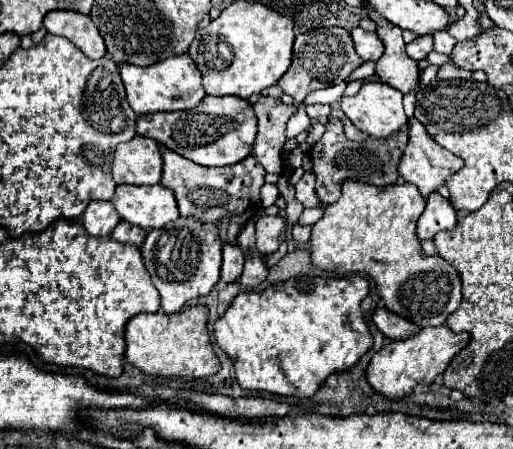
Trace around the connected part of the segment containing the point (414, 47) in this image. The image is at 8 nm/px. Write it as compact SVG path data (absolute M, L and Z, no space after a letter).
M422 35L422 37L416 37L412 43L406 45L406 53L412 57L412 59L424 59L428 53L432 51L432 37L430 35Z

